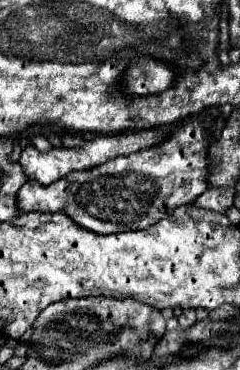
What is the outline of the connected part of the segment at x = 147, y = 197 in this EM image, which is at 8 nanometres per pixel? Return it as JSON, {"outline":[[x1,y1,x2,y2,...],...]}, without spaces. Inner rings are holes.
{"outline":[[198,117,184,119,168,129,168,137,152,147,140,149,130,155,120,155,114,159,108,159,106,163,78,171,74,175,62,177,56,183,42,185,38,181,26,181,18,193,18,211,20,213,56,213,64,211,76,225,82,229,94,231,98,235,108,233,120,233,120,231,132,231,132,229,146,229,152,223,158,223,158,219,164,219,172,213,174,207,192,203,200,193,206,191,206,153,208,153,208,121,200,121]]}

